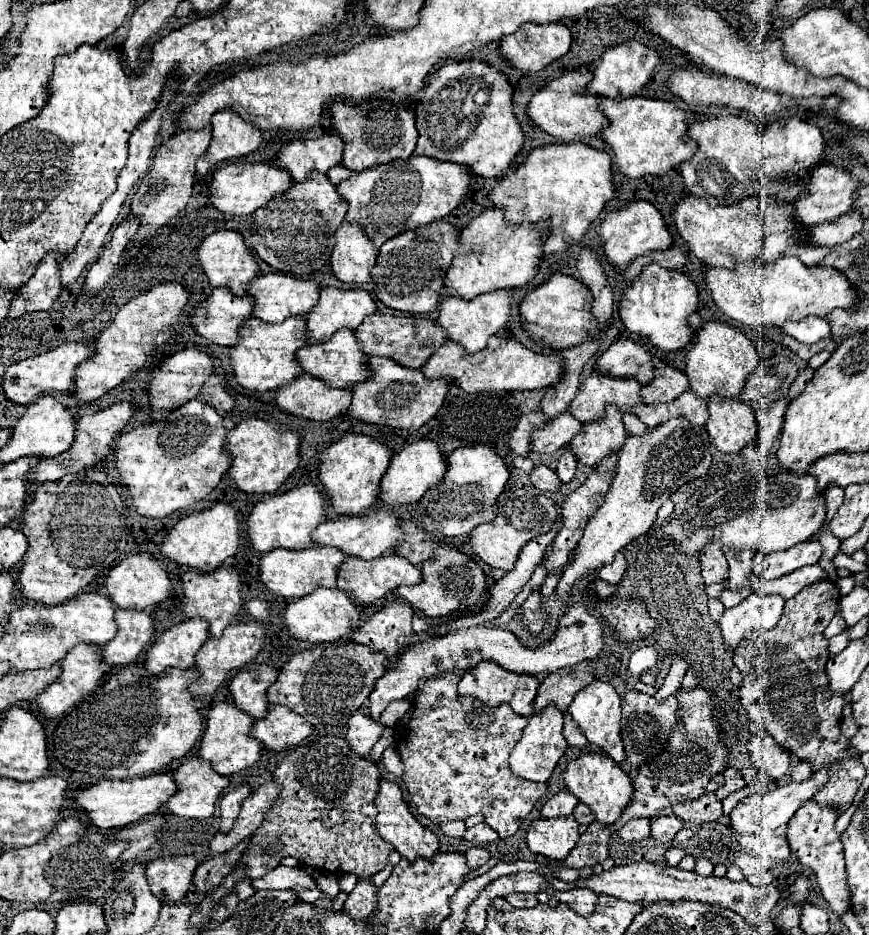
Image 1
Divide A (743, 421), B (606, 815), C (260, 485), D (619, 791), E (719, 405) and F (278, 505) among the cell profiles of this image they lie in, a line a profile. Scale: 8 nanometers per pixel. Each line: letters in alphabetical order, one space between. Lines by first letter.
A E
B D
C
F

